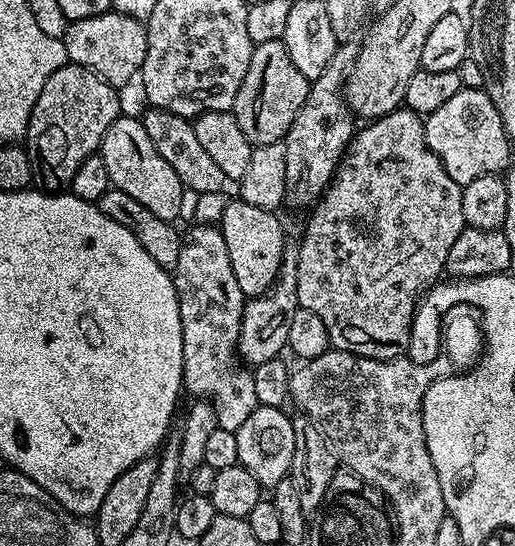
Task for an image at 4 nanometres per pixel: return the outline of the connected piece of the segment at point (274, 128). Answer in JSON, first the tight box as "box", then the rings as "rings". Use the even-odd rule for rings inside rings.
{"box":[232,40,311,145],"rings":[[[281,40],[254,45],[248,74],[244,74],[244,82],[240,82],[232,109],[236,122],[240,122],[240,130],[244,130],[251,145],[285,141],[296,114],[308,98],[310,86],[311,81],[306,80],[304,74],[296,70],[292,58],[288,58],[288,50]]]}

